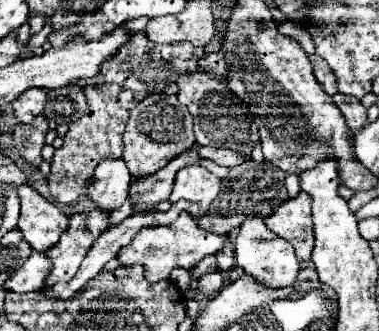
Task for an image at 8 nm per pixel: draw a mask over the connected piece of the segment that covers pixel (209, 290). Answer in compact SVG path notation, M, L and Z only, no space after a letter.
M212 272L212 274L198 280L198 290L202 296L214 296L222 286L224 286L224 274L222 272Z

